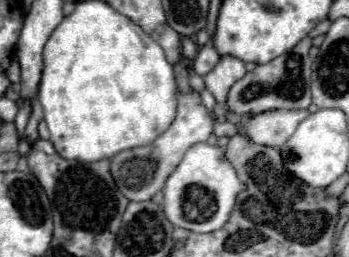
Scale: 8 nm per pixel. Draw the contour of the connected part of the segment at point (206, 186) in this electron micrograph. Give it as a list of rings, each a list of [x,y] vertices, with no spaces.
[[[197,143],[185,153],[179,167],[169,175],[163,187],[163,211],[173,227],[183,227],[195,233],[217,231],[227,223],[241,189],[243,183],[225,159],[223,149],[209,143]]]

